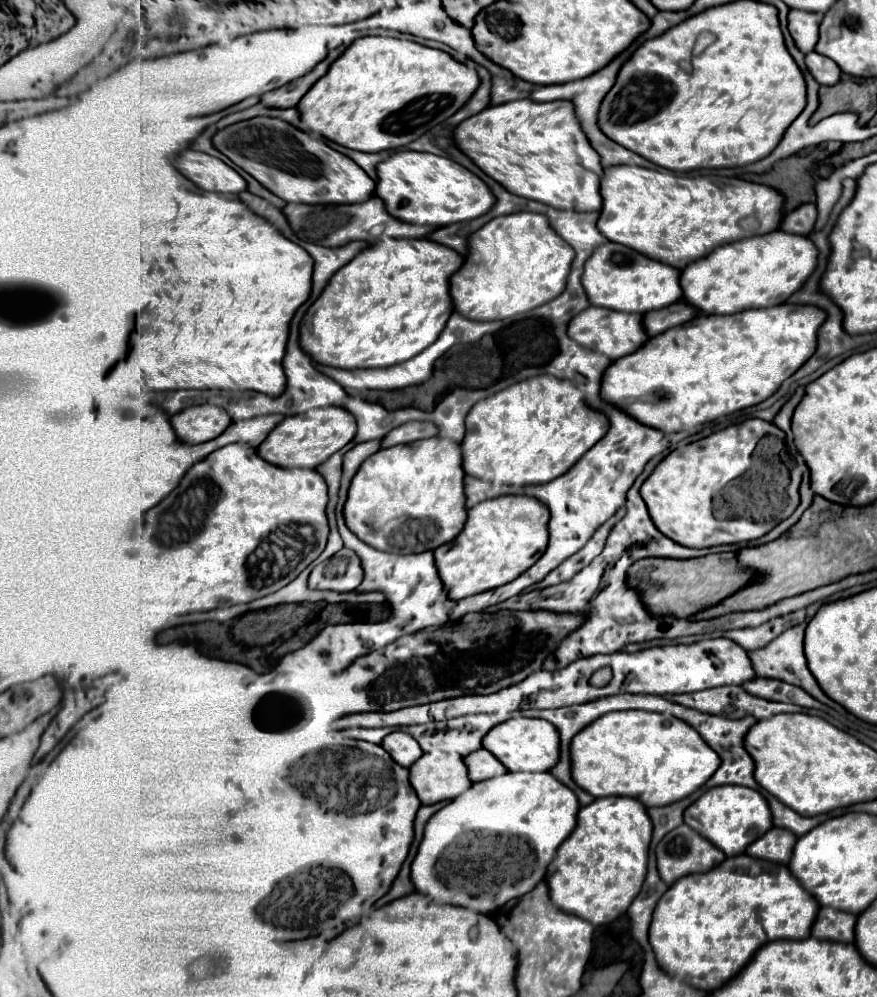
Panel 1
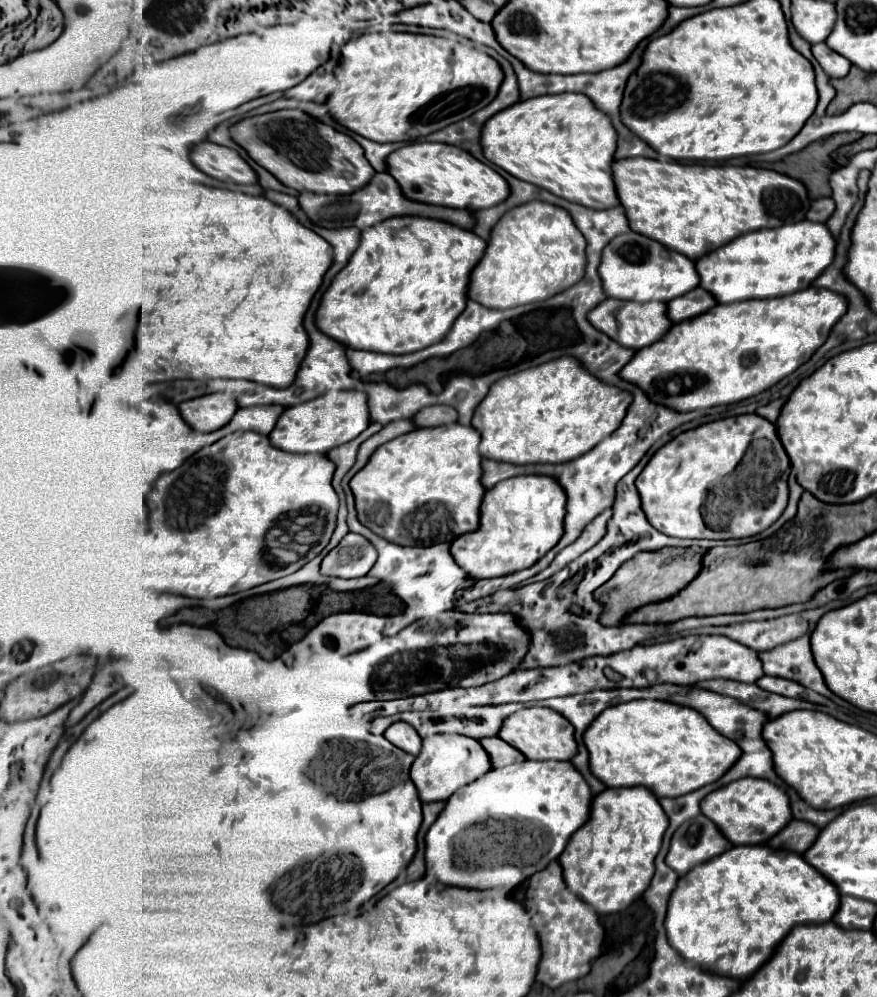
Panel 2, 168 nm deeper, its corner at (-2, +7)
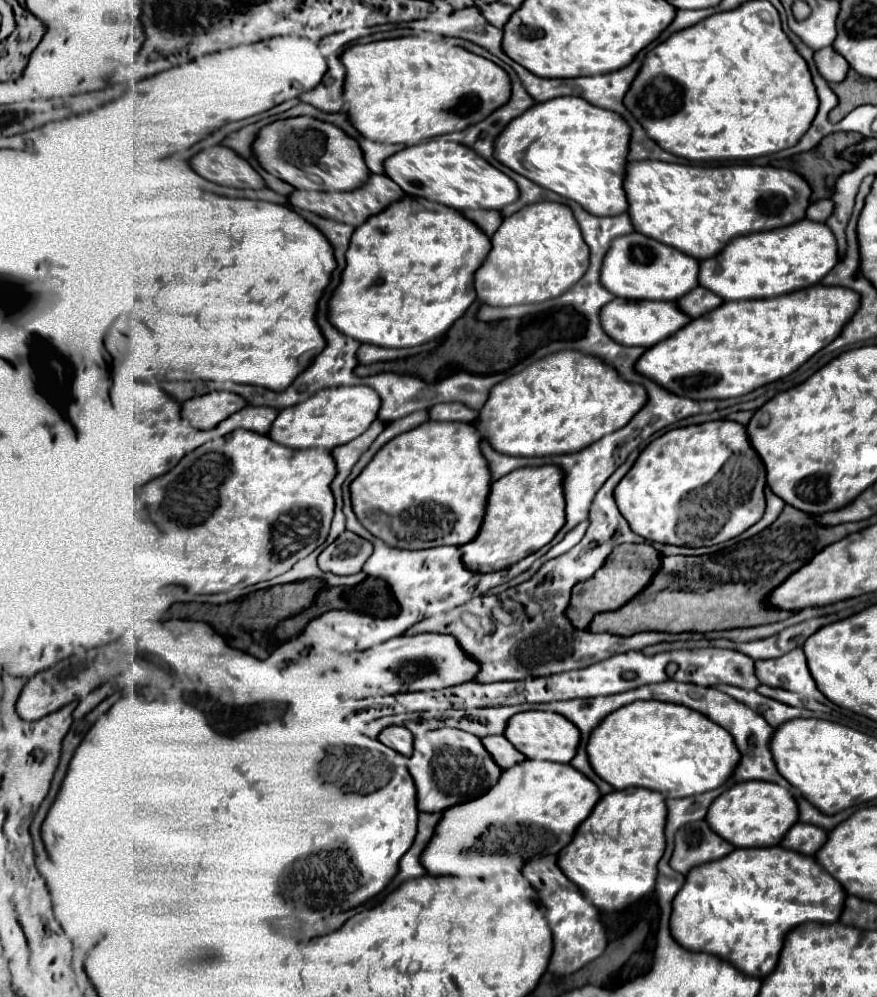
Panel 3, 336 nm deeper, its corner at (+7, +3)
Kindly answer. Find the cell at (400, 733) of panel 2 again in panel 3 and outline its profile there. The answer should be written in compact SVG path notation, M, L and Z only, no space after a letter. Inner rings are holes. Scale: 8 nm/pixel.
M385 727L379 733L379 741L391 749L395 749L397 753L409 757L413 753L413 735L409 729L405 727Z

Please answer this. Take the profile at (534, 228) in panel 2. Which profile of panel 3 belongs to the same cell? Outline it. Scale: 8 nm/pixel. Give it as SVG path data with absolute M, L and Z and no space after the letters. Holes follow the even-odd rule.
M531 203L511 217L491 237L491 251L475 271L477 301L491 307L541 303L571 289L589 267L589 247L581 243L579 225L567 205Z

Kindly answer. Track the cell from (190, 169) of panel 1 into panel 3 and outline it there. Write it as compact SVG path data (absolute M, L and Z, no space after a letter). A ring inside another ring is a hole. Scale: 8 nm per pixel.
M215 145L209 149L203 149L189 161L191 169L205 177L207 181L237 187L237 189L263 189L263 179L257 175L257 171L241 159L235 151Z

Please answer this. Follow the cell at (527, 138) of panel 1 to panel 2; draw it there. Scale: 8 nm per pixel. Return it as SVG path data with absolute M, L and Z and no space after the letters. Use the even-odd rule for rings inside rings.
M582 93L542 95L520 101L486 121L484 157L510 175L592 209L620 205L612 179L618 133L610 117Z

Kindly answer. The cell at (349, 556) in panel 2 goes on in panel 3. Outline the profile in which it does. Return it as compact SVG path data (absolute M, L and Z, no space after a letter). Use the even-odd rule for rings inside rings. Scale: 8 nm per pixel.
M343 531L319 555L319 569L335 575L355 575L363 569L371 553L373 553L373 545L367 539L351 531Z

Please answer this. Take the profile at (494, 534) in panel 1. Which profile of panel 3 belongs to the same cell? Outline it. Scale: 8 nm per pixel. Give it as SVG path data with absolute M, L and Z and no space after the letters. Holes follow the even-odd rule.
M555 465L523 467L493 481L487 497L485 517L477 537L463 547L461 559L469 571L495 573L503 571L527 555L539 551L565 525L565 501L563 501L563 473Z

